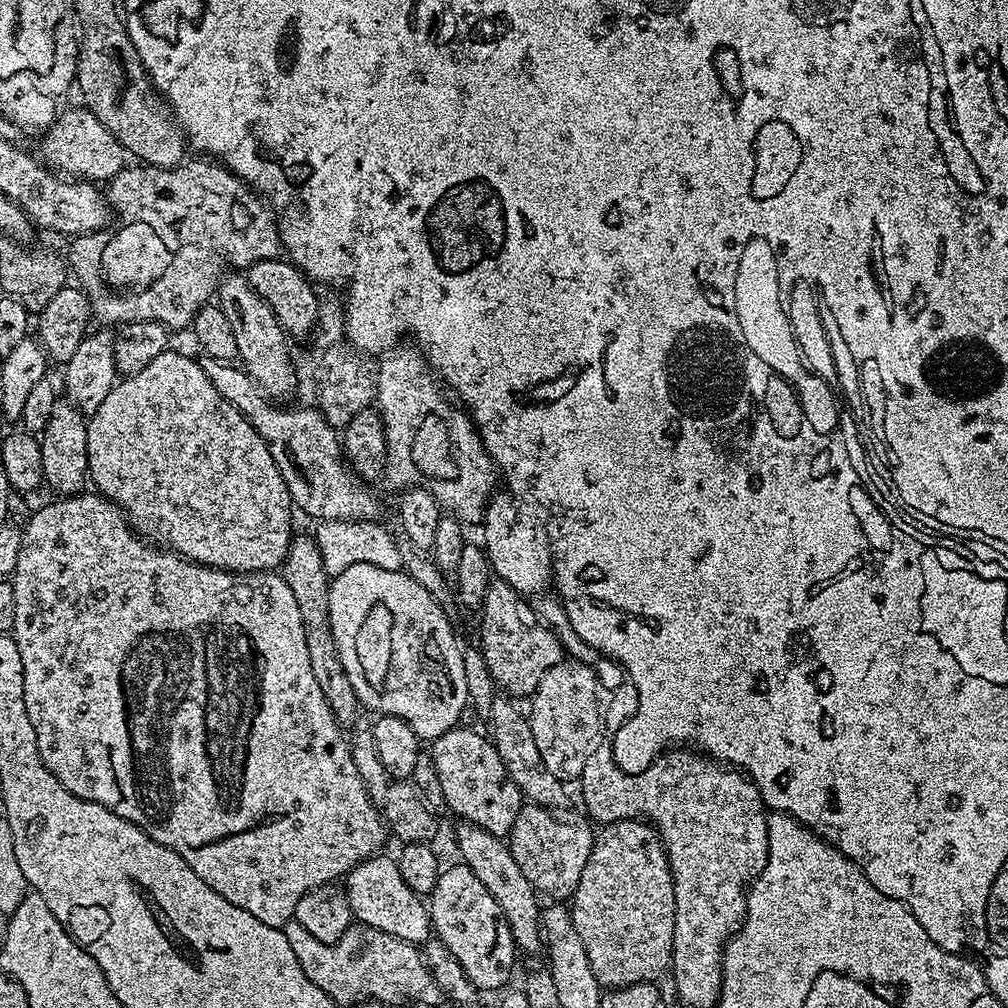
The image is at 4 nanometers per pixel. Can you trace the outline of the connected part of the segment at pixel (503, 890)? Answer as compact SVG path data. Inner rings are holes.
M460 822L457 825L456 848L460 851L459 859L470 870L474 870L478 882L482 882L482 886L490 890L494 902L498 902L498 907L502 909L502 914L510 926L510 934L514 938L517 949L521 953L536 952L539 948L541 951L542 900L536 889L530 886L530 882L526 882L526 874L522 874L518 862L514 862L514 854L510 854L507 843L501 837L490 834L473 824Z

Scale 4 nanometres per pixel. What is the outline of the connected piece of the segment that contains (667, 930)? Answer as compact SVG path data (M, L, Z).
M619 820L613 824L605 824L599 829L598 835L593 839L590 858L586 858L586 866L582 869L582 878L578 878L578 890L570 897L570 911L574 930L578 930L578 938L582 938L582 946L586 946L586 958L590 958L590 970L594 970L594 978L598 978L601 989L625 988L635 984L646 984L659 981L659 976L669 971L672 962L672 943L674 942L674 914L676 903L674 902L674 882L672 871L668 865L668 855L664 849L664 842L660 839L660 833L653 825L638 820Z

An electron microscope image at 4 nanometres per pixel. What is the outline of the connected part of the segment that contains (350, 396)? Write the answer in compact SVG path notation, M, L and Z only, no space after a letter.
M344 342L330 345L316 364L316 404L326 422L337 430L343 430L354 414L362 414L362 410L373 407L379 369L379 363L369 353L357 352Z

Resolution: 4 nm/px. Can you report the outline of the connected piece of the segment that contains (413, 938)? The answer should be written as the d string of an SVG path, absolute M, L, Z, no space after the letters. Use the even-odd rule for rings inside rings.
M384 855L372 856L348 873L346 891L353 917L361 924L374 926L374 930L386 930L386 934L394 934L394 938L408 940L417 946L423 945L432 932L428 905L402 878L397 861L392 856Z

